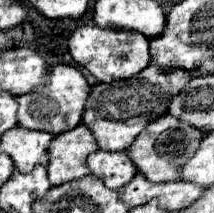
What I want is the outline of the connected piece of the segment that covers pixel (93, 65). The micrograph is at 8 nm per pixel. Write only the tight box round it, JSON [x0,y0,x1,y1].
[68,24,150,82]

